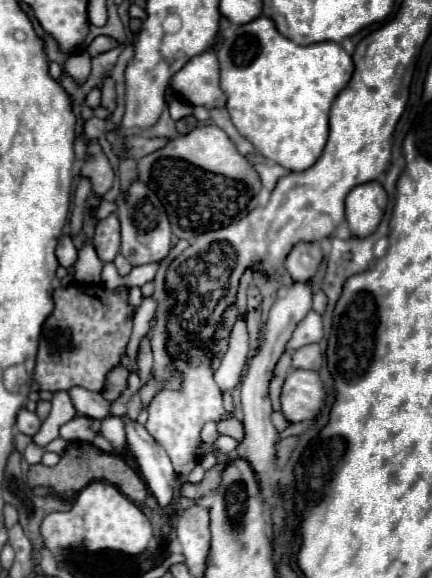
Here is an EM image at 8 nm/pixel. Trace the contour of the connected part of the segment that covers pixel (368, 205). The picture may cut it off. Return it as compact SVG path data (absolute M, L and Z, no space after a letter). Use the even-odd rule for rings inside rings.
M378 181L354 187L346 197L346 221L354 237L374 233L386 207L386 191Z

